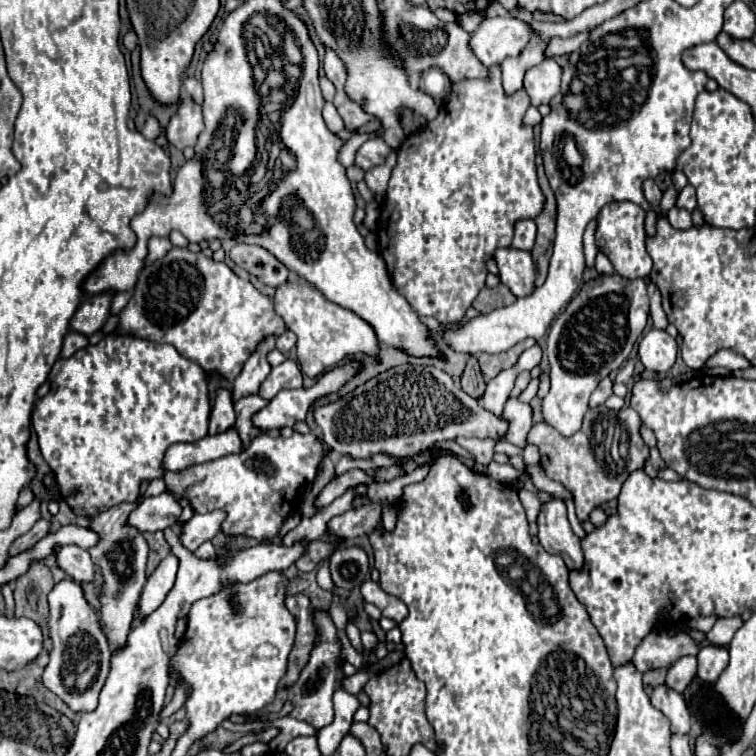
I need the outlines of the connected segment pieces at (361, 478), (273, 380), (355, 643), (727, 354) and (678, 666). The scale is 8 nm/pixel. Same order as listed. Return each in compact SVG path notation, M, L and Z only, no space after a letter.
M353 468L353 470L349 470L349 472L345 472L345 474L341 474L341 476L333 476L333 480L323 488L323 492L317 496L317 506L329 506L335 498L339 498L339 496L343 496L349 488L353 488L355 484L371 484L373 480L369 478L369 476L365 476L365 472L363 470L357 470L357 468Z
M285 360L279 366L271 368L271 374L267 376L267 380L261 384L259 394L265 400L271 400L279 390L283 388L301 388L303 386L303 378L301 378L301 370L293 360Z
M348 621L346 625L346 634L352 644L352 646L360 653L363 652L364 648L360 639L360 630L358 627L351 621Z
M719 350L719 352L707 362L707 366L723 366L723 368L735 370L735 368L749 368L751 364L749 364L743 356L731 352L731 350Z
M683 656L669 668L667 678L665 678L665 686L675 692L683 692L689 686L695 672L697 672L695 656Z

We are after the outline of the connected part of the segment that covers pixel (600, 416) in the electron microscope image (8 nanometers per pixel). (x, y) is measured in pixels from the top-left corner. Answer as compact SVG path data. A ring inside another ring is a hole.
M605 406L589 410L583 418L583 426L571 438L563 438L557 430L551 430L547 422L533 424L527 442L537 444L541 450L541 466L547 476L561 482L575 496L575 508L579 520L587 520L589 512L599 504L617 498L623 480L629 472L643 468L649 456L649 448L639 434L641 418L635 410L625 408L619 412L607 410Z

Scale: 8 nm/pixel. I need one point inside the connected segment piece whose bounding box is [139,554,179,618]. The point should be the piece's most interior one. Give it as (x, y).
(161, 581)

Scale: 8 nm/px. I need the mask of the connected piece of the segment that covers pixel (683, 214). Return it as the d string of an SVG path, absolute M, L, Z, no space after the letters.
M673 206L669 212L667 212L667 218L671 222L673 228L691 228L691 212L687 212L685 208L679 208L679 206Z

